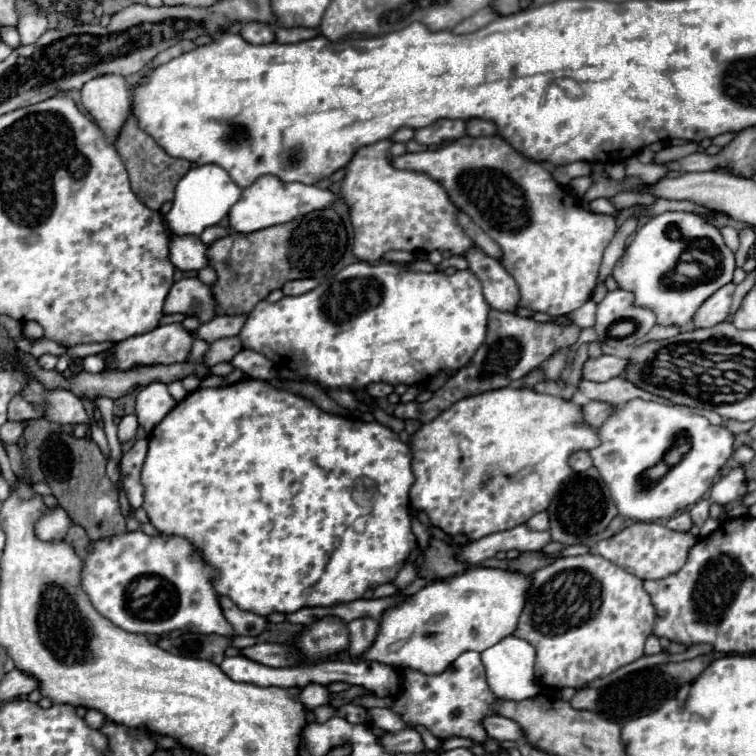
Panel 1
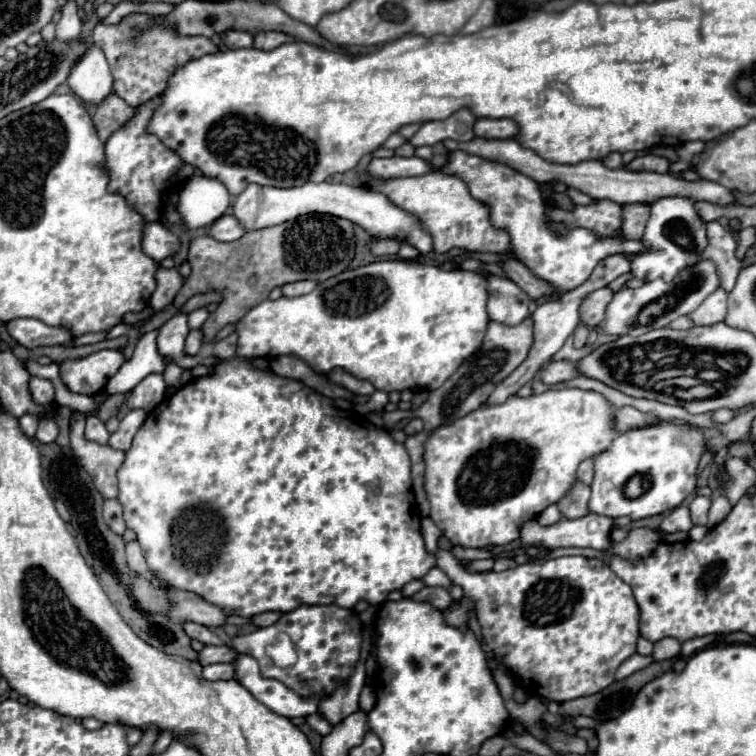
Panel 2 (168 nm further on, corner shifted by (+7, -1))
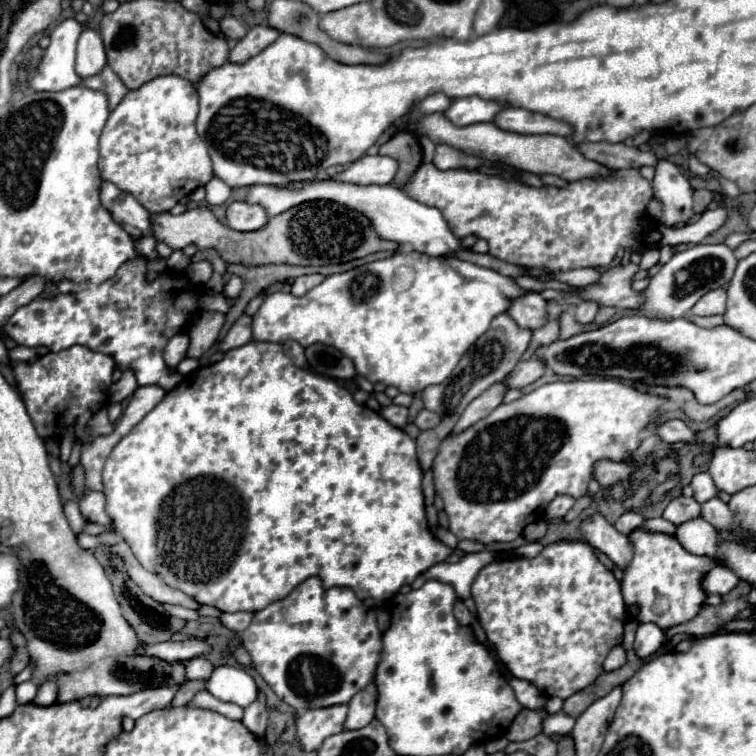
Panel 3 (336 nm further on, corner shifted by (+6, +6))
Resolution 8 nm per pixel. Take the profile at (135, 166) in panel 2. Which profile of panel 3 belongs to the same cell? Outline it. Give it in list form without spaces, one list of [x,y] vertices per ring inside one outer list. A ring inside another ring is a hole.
[[[160,76],[130,90],[110,112],[100,136],[100,176],[132,194],[150,214],[168,212],[212,178],[212,160],[196,132],[198,90],[180,76]],[[174,112],[186,112],[186,122]]]

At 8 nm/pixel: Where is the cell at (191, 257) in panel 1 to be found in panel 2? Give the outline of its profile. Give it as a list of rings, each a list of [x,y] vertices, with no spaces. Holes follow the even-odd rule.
[[[147,223],[143,229],[143,251],[157,263],[165,257],[173,257],[181,247],[177,235],[173,235],[163,223]]]

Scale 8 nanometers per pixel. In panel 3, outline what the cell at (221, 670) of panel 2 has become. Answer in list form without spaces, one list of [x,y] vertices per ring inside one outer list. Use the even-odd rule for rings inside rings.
[[[192,658],[186,662],[186,678],[188,680],[210,678],[212,670],[214,670],[214,664],[210,664],[206,658]]]

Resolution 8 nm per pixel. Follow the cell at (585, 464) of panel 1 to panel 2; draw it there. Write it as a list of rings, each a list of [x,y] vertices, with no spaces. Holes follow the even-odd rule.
[[[585,459],[581,461],[579,469],[577,469],[577,479],[591,485],[591,479],[593,479],[593,461],[591,459]]]

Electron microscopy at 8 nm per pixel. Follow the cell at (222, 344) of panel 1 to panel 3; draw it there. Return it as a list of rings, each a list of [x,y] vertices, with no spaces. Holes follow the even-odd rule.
[[[242,314],[234,322],[234,326],[226,334],[226,338],[218,346],[214,346],[214,352],[228,352],[228,350],[238,348],[238,346],[244,346],[248,342],[252,342],[252,316]]]

